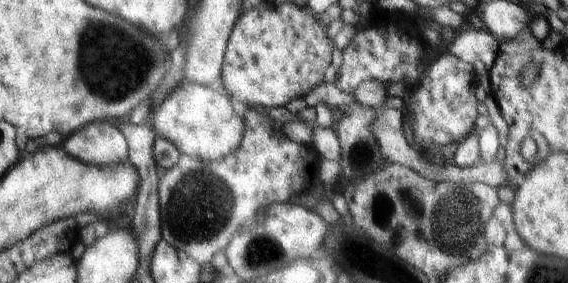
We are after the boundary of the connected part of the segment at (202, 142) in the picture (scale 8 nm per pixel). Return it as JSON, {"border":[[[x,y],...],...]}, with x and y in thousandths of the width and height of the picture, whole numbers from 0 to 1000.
{"border":[[[329,283],[294,336],[285,367],[268,389],[268,449],[275,488],[294,488],[322,548],[364,572],[407,544],[428,488],[430,424],[414,396],[410,360],[398,329]]]}

